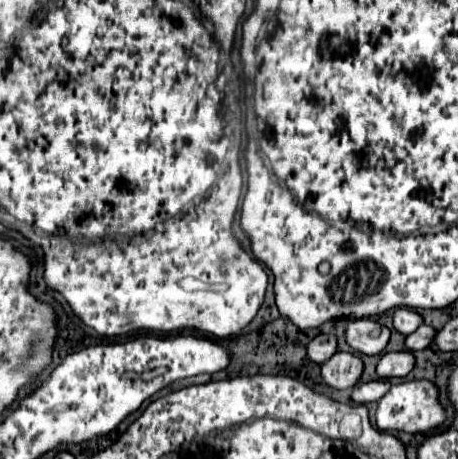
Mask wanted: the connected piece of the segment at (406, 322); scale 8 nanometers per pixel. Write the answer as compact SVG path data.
M401 307L401 309L395 309L395 313L393 313L393 327L395 327L401 335L413 333L421 323L423 323L421 315L415 313L415 311L411 311L411 309Z

